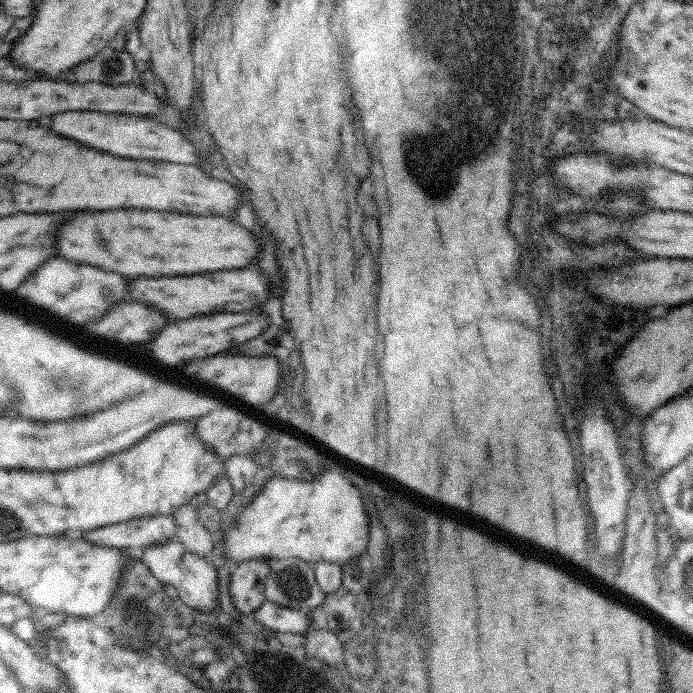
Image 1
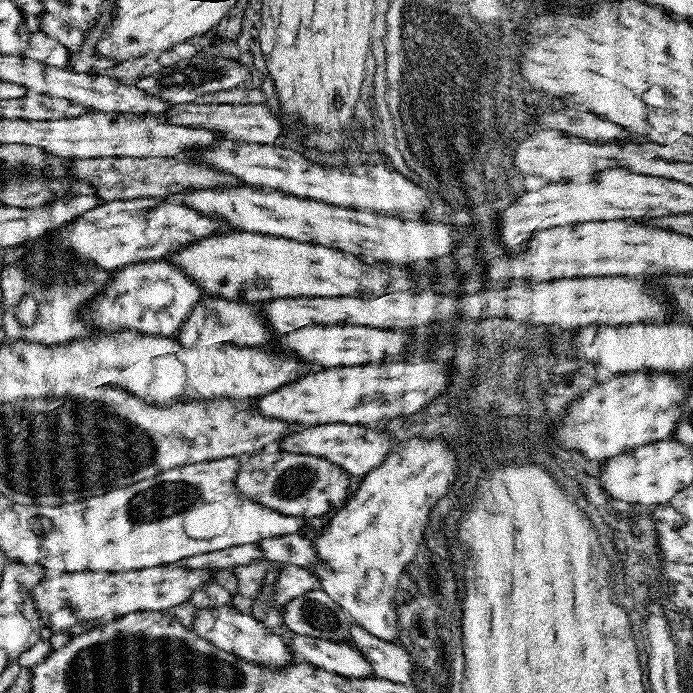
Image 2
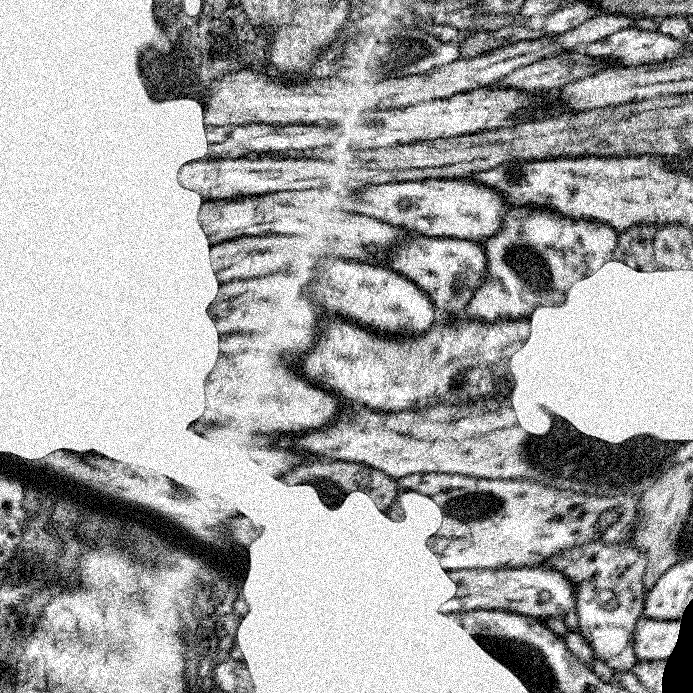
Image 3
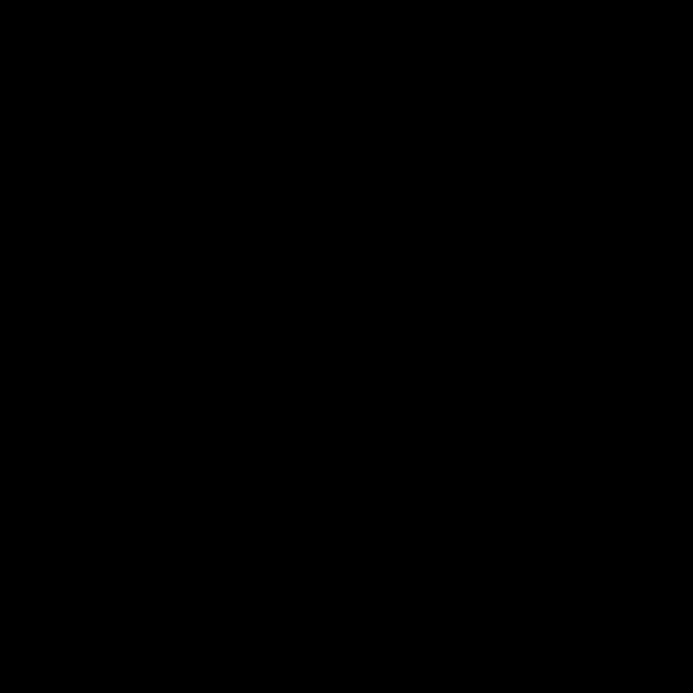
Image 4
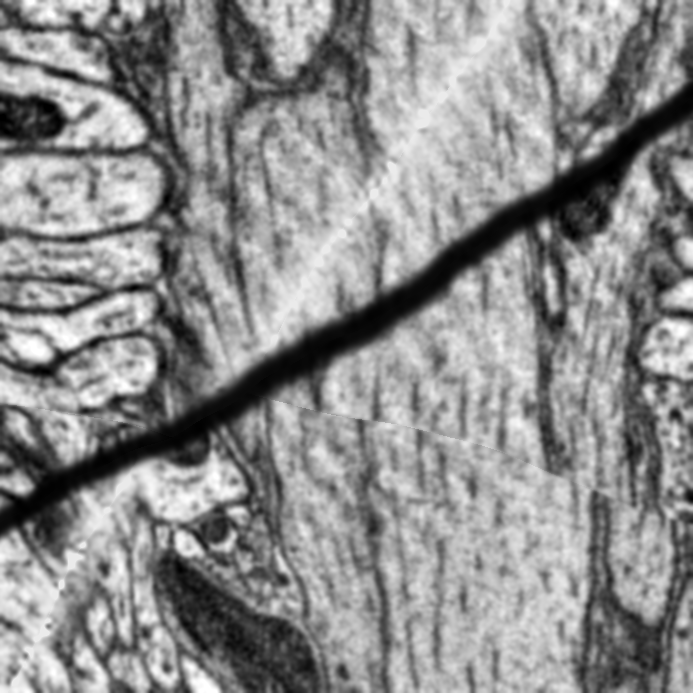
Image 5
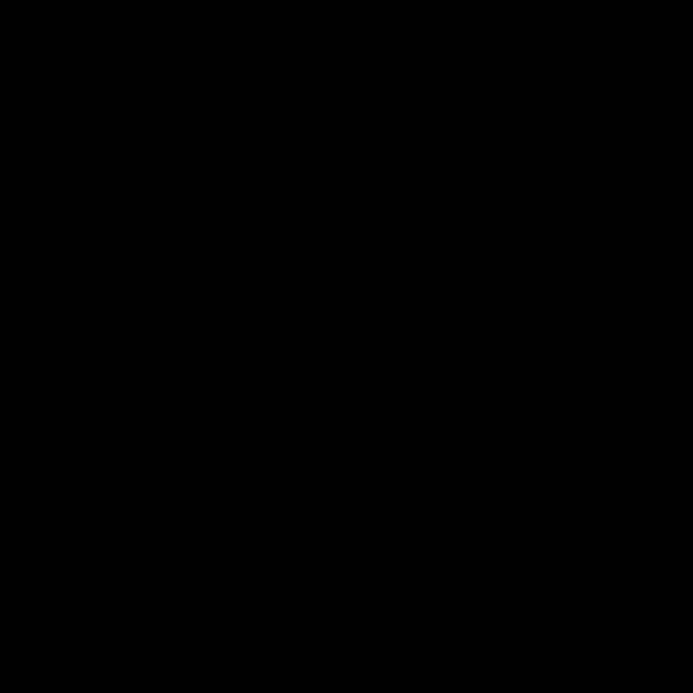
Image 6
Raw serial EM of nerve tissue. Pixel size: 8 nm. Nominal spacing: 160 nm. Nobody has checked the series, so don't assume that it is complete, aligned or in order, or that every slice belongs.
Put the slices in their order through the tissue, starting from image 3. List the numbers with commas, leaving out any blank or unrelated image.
3, 2, 1, 5

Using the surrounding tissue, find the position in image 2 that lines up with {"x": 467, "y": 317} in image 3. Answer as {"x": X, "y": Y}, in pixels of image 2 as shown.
{"x": 157, "y": 335}

